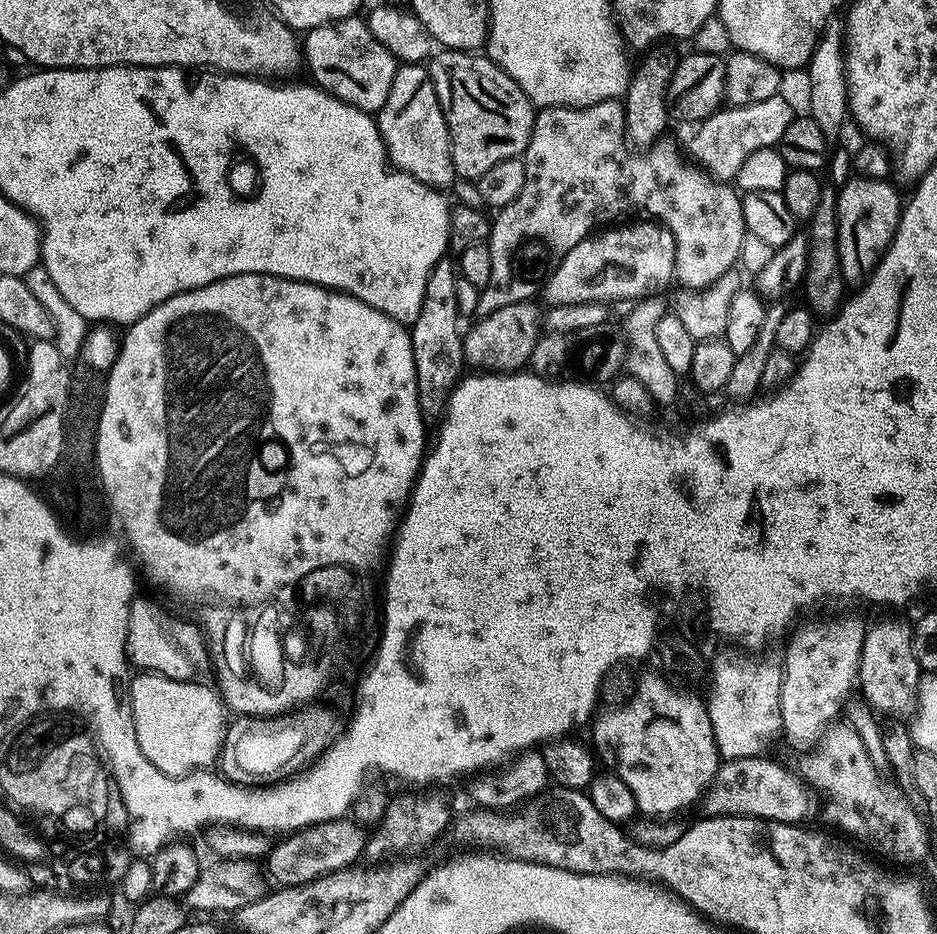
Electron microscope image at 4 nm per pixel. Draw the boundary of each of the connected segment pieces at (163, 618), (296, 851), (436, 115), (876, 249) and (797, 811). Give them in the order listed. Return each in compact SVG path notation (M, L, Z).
M137 595L132 602L130 618L126 621L126 651L129 665L140 672L154 672L171 680L196 680L197 669L204 661L196 632L179 615L171 616L148 596Z
M352 818L331 820L326 824L314 824L307 828L301 828L298 832L285 835L280 845L273 847L266 857L268 872L272 875L273 885L283 888L301 888L312 880L323 876L329 876L331 872L341 872L343 868L351 868L357 863L360 855L366 852L366 832L352 821Z
M400 64L397 67L394 82L390 86L390 94L386 94L386 102L378 113L378 127L389 161L400 171L410 174L418 182L429 184L431 188L437 190L447 189L447 184L457 179L450 154L450 138L444 117L444 107L438 102L438 92L434 90L432 76L424 64Z
M853 175L836 192L836 254L840 258L841 277L863 281L872 275L884 251L891 246L900 225L902 199L888 180Z
M766 758L724 760L703 797L705 813L708 816L754 816L765 822L776 820L779 824L799 825L800 819L812 808L808 801L810 788L795 771L787 770L784 764L777 766L766 762Z

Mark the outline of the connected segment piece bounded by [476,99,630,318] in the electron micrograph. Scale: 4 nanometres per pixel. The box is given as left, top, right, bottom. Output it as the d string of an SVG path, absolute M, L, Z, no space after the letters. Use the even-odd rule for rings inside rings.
M619 99L603 100L594 106L586 106L585 108L543 108L536 112L536 121L532 123L532 133L528 139L528 145L524 147L522 157L525 168L525 184L518 196L508 205L499 209L492 220L492 233L488 235L486 241L490 250L490 266L492 267L490 282L485 288L480 289L477 317L483 318L494 314L494 310L502 310L502 306L531 301L532 295L536 292L535 284L543 285L564 255L590 236L588 224L594 223L595 220L608 222L608 204L616 204L616 196L620 196L620 160L624 160L624 155L629 152L624 131L624 106Z

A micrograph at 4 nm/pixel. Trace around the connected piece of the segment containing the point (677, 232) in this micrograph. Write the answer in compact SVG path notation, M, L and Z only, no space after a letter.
M675 149L660 152L660 156L668 156L664 164L668 164L668 196L672 196L672 212L664 212L668 216L663 225L672 232L676 243L675 279L684 286L704 288L720 278L722 274L737 267L740 259L740 246L745 234L744 215L740 205L741 197L735 187L724 182L706 182L702 186L702 196L696 196L694 180L702 174L699 167L687 168L680 161Z

